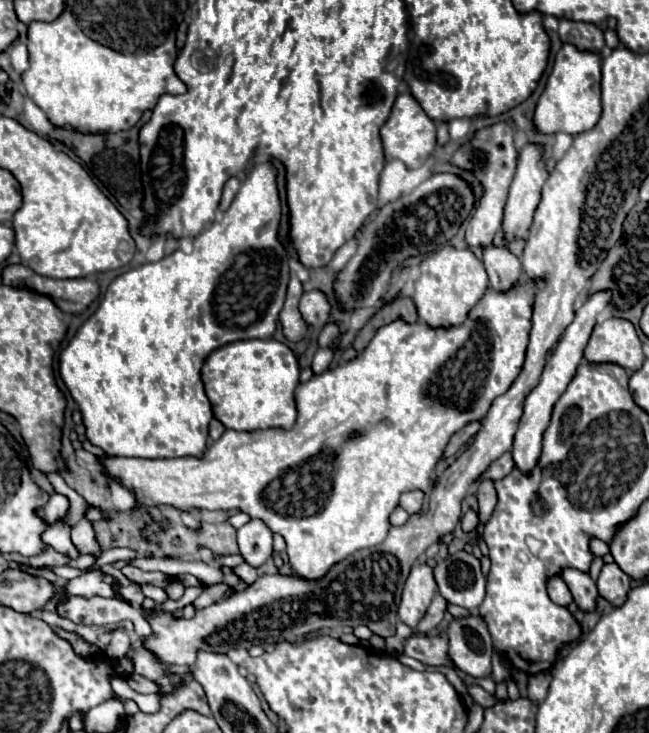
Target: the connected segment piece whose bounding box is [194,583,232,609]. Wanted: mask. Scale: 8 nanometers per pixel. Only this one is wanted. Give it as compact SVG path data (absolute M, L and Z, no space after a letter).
M226 583L210 585L210 587L208 587L208 589L194 601L194 605L196 605L196 609L200 609L200 607L208 607L208 605L220 601L220 597L226 597L230 591L232 591L232 587L226 585Z

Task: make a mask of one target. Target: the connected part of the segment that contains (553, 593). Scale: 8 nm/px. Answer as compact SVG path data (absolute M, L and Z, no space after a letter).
M558 575L550 577L548 583L546 583L546 587L548 587L548 595L550 595L550 599L552 599L554 603L558 603L558 605L562 605L562 607L568 607L568 603L572 601L572 595L570 595L566 583L564 583Z

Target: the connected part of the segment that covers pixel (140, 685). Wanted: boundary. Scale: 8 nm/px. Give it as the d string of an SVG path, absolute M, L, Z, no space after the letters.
M132 675L128 679L128 685L136 691L136 693L157 693L159 692L159 687L156 684L156 681L152 679L146 679L146 677L138 677L138 675Z

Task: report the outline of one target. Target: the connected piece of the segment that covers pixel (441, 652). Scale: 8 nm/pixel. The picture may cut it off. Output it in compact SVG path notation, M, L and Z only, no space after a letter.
M440 635L432 637L410 637L404 641L404 655L418 659L428 667L450 665L448 659L448 639Z

